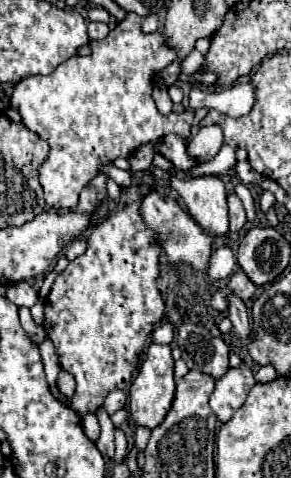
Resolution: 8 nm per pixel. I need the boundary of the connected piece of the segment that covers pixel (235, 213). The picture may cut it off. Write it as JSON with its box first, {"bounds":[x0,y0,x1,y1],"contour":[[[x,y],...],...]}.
{"bounds":[227,194,247,232],"contour":[[[229,194],[227,196],[227,202],[229,202],[229,222],[231,222],[229,230],[231,232],[239,232],[245,226],[245,222],[247,222],[245,208],[243,208],[241,200],[235,194]]]}

